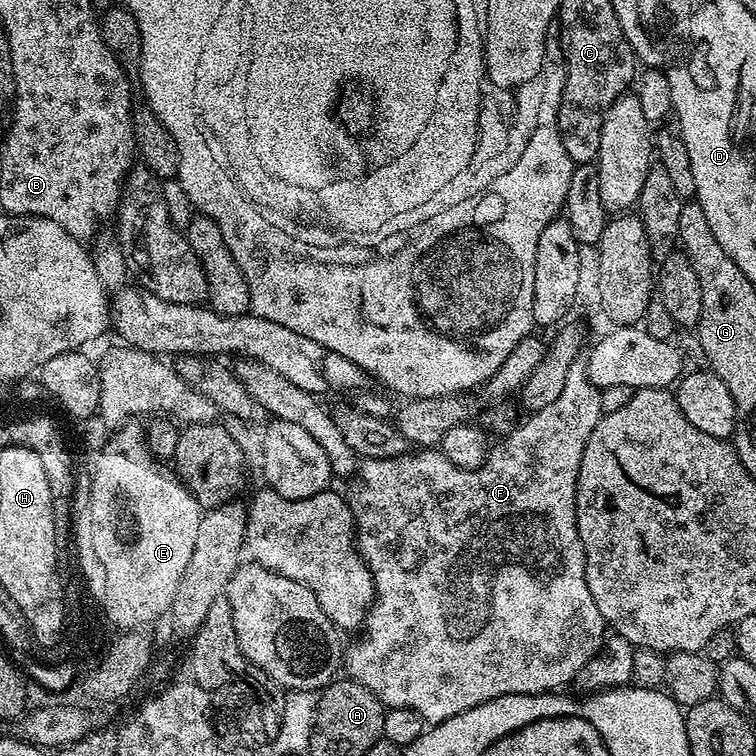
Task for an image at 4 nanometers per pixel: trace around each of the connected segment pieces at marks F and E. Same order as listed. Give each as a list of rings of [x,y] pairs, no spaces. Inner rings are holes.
[[[579,359],[570,365],[570,374],[566,374],[566,386],[562,386],[562,394],[558,394],[557,400],[550,402],[550,406],[546,406],[546,410],[538,410],[531,413],[527,417],[528,421],[525,424],[524,421],[517,423],[516,427],[501,439],[504,440],[501,444],[493,443],[488,449],[486,462],[480,468],[475,468],[474,470],[459,468],[454,462],[450,462],[450,458],[446,458],[443,452],[439,450],[412,450],[405,455],[395,456],[394,458],[364,460],[357,467],[356,475],[351,483],[349,483],[353,484],[349,486],[348,492],[346,491],[346,499],[352,511],[352,521],[356,523],[356,548],[360,551],[361,558],[363,558],[370,570],[372,581],[376,587],[376,598],[372,601],[372,606],[368,610],[368,616],[364,619],[362,625],[364,636],[357,635],[355,637],[357,640],[349,648],[347,645],[346,651],[342,656],[342,668],[351,679],[356,680],[362,686],[366,686],[366,690],[370,690],[370,694],[374,694],[374,698],[382,701],[385,709],[412,708],[422,717],[425,725],[441,724],[442,722],[446,722],[446,718],[454,718],[454,714],[462,714],[482,702],[490,702],[499,696],[505,696],[506,694],[538,694],[539,692],[551,692],[563,689],[560,688],[563,684],[571,685],[575,681],[578,670],[582,670],[582,666],[586,666],[586,662],[590,662],[590,658],[600,655],[600,648],[604,645],[606,625],[602,614],[598,610],[598,606],[594,602],[594,594],[590,594],[588,583],[586,582],[584,551],[582,550],[582,542],[578,538],[578,526],[576,525],[576,487],[578,486],[578,470],[582,466],[582,450],[586,450],[586,442],[590,439],[590,433],[594,430],[594,426],[598,426],[600,417],[603,415],[600,389],[590,383],[587,378],[585,361]]]
[[[129,422],[109,435],[107,444],[99,449],[100,461],[96,464],[96,472],[91,473],[90,476],[90,480],[96,483],[96,552],[100,552],[100,560],[104,560],[104,568],[108,568],[108,613],[117,624],[128,627],[132,627],[133,624],[152,626],[163,612],[165,615],[171,609],[174,590],[178,590],[182,570],[186,570],[186,562],[190,562],[190,554],[194,554],[194,538],[198,538],[198,522],[202,515],[200,503],[194,499],[190,489],[165,461],[157,459],[148,449],[145,429],[139,428],[136,424],[139,423]]]

